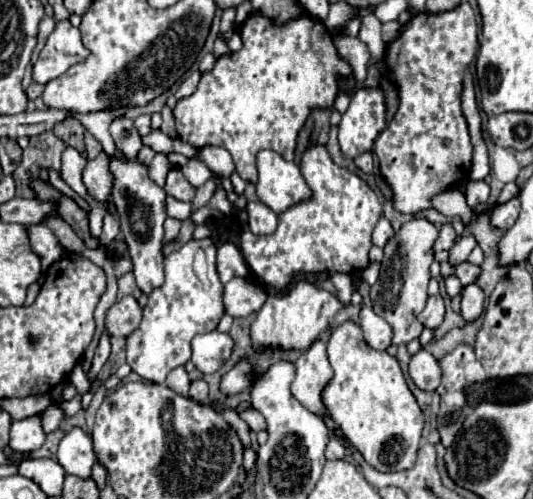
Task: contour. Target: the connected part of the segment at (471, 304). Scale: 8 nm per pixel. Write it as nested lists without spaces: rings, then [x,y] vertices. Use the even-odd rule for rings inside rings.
[[[467,284],[461,288],[461,316],[467,324],[473,324],[483,314],[485,294],[477,284]]]

